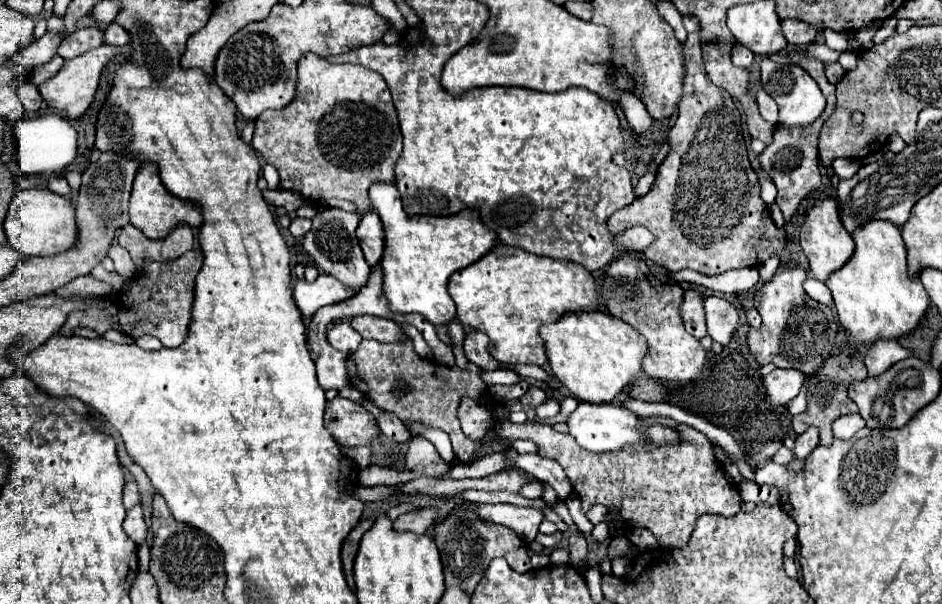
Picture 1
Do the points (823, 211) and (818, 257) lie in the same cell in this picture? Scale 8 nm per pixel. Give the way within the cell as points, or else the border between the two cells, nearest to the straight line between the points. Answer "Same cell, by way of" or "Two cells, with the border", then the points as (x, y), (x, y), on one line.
Same cell, by way of (819, 234)

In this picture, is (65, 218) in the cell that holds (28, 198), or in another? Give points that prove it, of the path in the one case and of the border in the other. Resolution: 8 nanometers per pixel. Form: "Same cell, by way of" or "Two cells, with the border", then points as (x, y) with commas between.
Same cell, by way of (47, 210)

